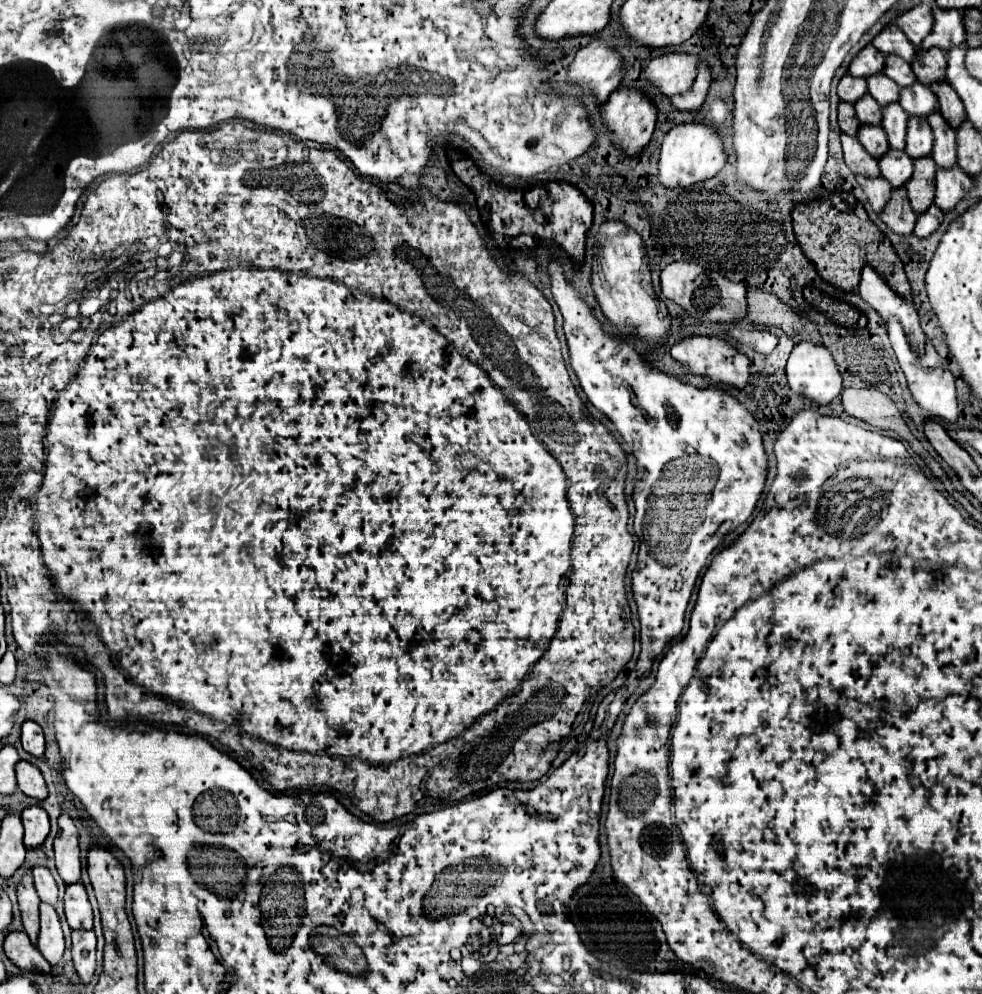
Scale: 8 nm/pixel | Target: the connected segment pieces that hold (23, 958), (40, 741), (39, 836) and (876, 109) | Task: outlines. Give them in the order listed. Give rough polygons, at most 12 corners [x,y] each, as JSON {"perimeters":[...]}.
{"perimeters":[[[24,931],[6,935],[6,957],[28,971],[50,971],[50,963]],[[36,721],[22,723],[22,747],[44,755],[44,733]],[[38,805],[22,811],[26,849],[38,847],[50,831]],[[868,93],[854,103],[862,123],[880,125],[878,105]]]}

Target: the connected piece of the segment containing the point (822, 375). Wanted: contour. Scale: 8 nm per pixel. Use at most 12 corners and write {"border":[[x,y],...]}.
{"border":[[812,341],[792,349],[792,391],[818,405],[842,393],[832,353]]}

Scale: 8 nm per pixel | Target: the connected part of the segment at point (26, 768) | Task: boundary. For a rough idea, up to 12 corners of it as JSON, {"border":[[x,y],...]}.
{"border":[[16,763],[18,789],[42,801],[48,795],[40,769]]}

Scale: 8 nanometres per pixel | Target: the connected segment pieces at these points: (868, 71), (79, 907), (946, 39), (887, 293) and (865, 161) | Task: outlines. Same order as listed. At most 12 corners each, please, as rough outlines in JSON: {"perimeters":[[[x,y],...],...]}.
{"perimeters":[[[866,45],[850,63],[854,77],[884,69],[884,55]],[[80,881],[66,885],[72,929],[92,929],[92,905]],[[932,7],[934,27],[922,49],[964,43],[958,9]],[[870,265],[862,269],[862,299],[884,321],[894,315],[912,349],[924,353],[926,335],[912,301],[894,293]],[[842,135],[844,161],[852,173],[880,177],[878,161],[858,137]]]}

